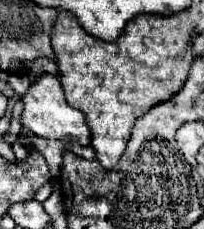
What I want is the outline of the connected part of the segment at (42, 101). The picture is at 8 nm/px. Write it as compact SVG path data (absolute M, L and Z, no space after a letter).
M44 74L40 80L36 80L30 90L26 92L24 100L24 112L22 112L22 126L26 126L28 130L32 130L34 134L42 136L42 138L54 138L54 140L64 140L64 142L76 142L80 146L88 146L90 144L90 128L84 120L84 114L76 108L72 108L66 98L64 98L64 90L62 90L62 82L52 76L52 74Z

